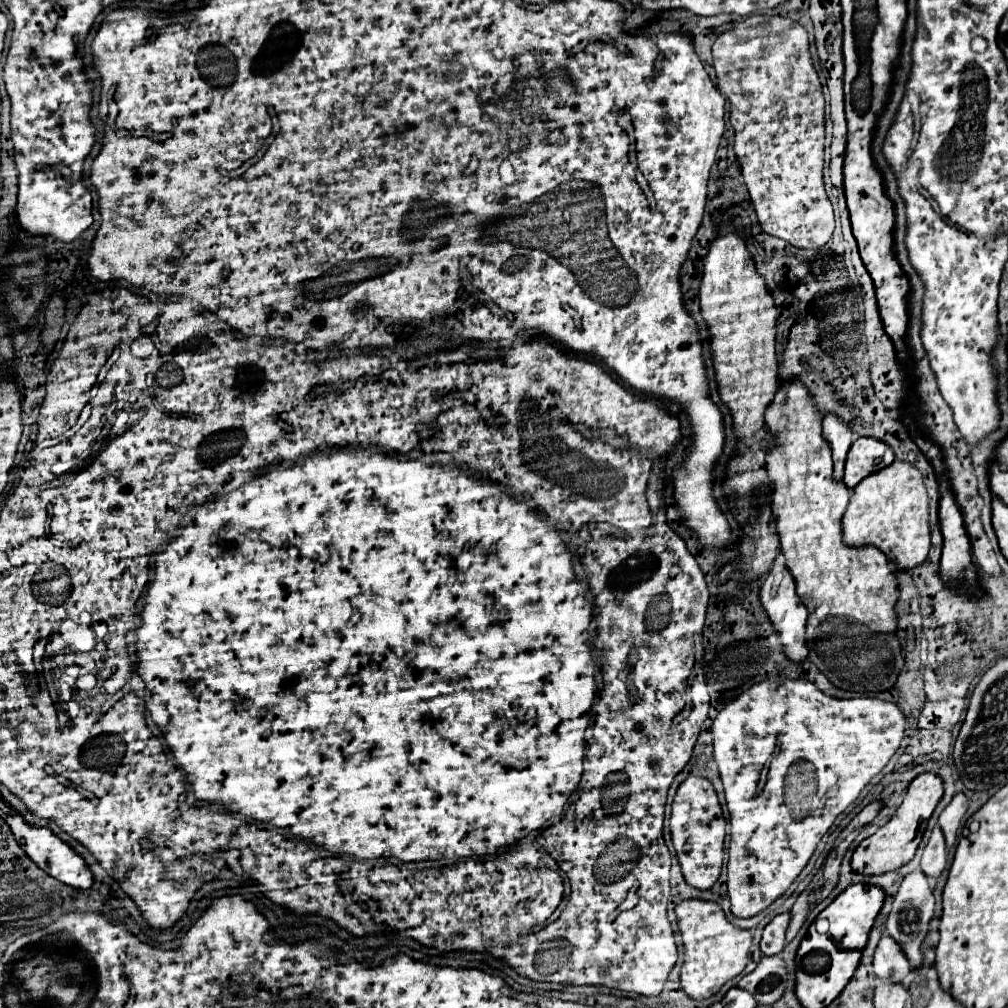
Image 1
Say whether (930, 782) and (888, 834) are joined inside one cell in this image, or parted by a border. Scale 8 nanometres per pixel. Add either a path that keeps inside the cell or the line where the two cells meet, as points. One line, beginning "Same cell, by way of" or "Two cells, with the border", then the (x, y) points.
Same cell, by way of (922, 806)

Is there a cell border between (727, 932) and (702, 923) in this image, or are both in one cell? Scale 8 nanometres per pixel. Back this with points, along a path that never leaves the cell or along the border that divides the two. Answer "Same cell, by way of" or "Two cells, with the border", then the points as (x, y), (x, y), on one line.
Same cell, by way of (727, 931)

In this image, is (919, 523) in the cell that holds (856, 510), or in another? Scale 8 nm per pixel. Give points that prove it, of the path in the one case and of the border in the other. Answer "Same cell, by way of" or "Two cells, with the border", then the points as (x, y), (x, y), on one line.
Same cell, by way of (869, 512), (903, 525)

